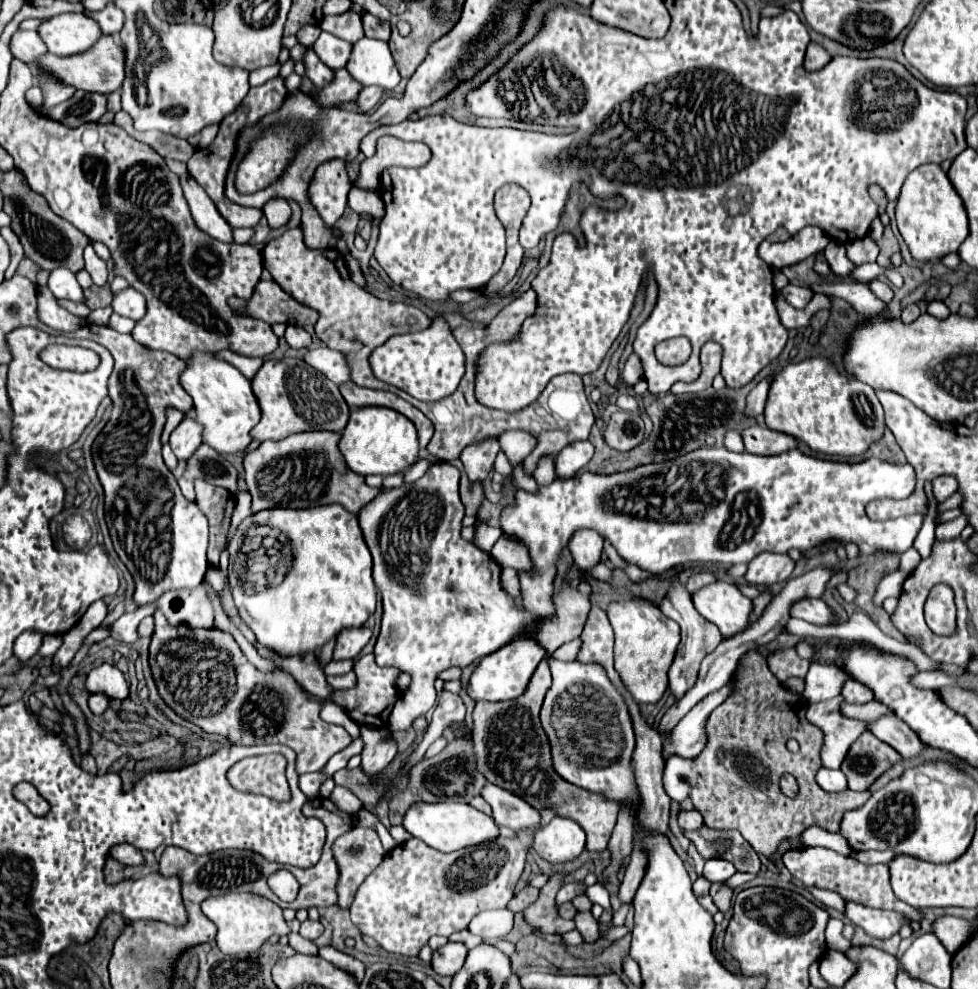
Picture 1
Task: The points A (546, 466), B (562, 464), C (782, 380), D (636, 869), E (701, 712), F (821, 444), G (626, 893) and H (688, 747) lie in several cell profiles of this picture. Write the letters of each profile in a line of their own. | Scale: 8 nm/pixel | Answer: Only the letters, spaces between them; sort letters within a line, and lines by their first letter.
A
B
C F
D G
E H

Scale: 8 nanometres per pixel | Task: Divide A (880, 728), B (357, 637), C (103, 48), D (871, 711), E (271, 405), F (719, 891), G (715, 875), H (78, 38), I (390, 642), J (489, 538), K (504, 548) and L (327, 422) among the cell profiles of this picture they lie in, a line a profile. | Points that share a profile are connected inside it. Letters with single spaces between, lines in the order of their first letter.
A
B
C
D
E L
F
G
H
I
J
K

